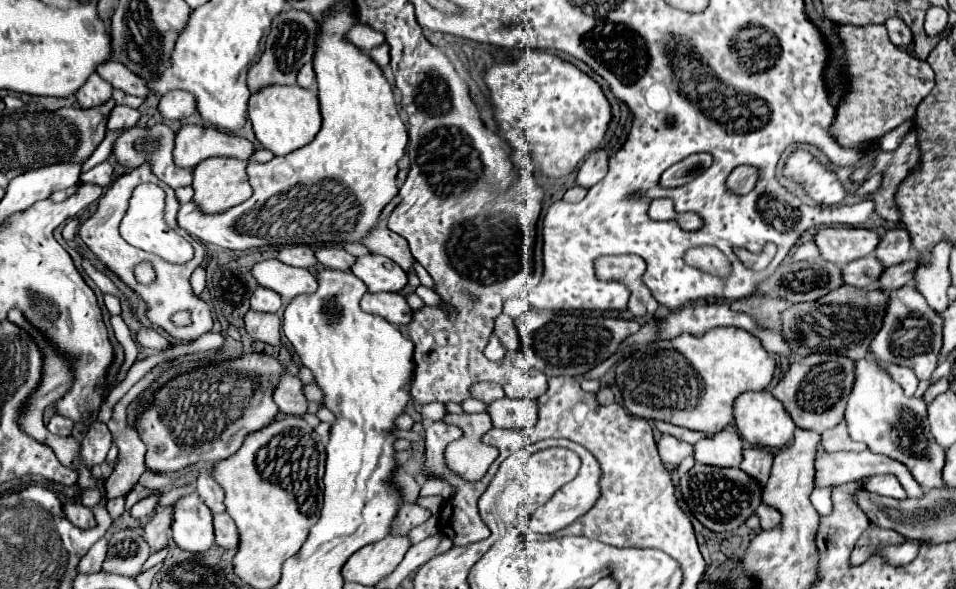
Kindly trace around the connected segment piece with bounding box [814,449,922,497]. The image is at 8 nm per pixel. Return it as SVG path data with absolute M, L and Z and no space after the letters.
M866 449L862 453L840 451L840 453L818 455L814 485L816 487L836 487L836 485L844 485L844 483L850 483L856 479L872 477L878 473L896 475L898 481L902 483L902 487L906 489L908 497L922 495L920 485L914 481L914 477L910 477L910 471L906 471L906 467L902 467L902 463L898 463L886 455L876 455L870 449Z

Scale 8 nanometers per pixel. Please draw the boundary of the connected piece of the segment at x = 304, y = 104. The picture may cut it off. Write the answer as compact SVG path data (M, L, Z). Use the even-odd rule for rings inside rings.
M274 85L254 93L248 101L248 117L252 121L256 139L274 155L288 155L294 149L308 145L320 131L320 105L310 89L298 85Z

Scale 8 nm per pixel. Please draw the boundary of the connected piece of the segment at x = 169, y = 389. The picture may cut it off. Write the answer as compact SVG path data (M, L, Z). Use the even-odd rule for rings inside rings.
M252 353L252 355L242 355L240 359L234 361L204 363L200 365L200 369L194 369L170 381L166 387L156 391L152 407L146 413L142 413L138 419L140 437L148 447L146 469L172 475L188 465L196 465L202 461L222 461L234 455L248 433L258 431L274 421L278 407L272 401L272 391L282 373L286 371L276 359Z

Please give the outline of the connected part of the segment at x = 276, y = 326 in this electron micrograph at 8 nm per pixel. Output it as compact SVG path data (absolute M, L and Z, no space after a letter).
M248 311L246 313L246 331L258 341L264 341L270 345L280 345L282 321L276 313Z

